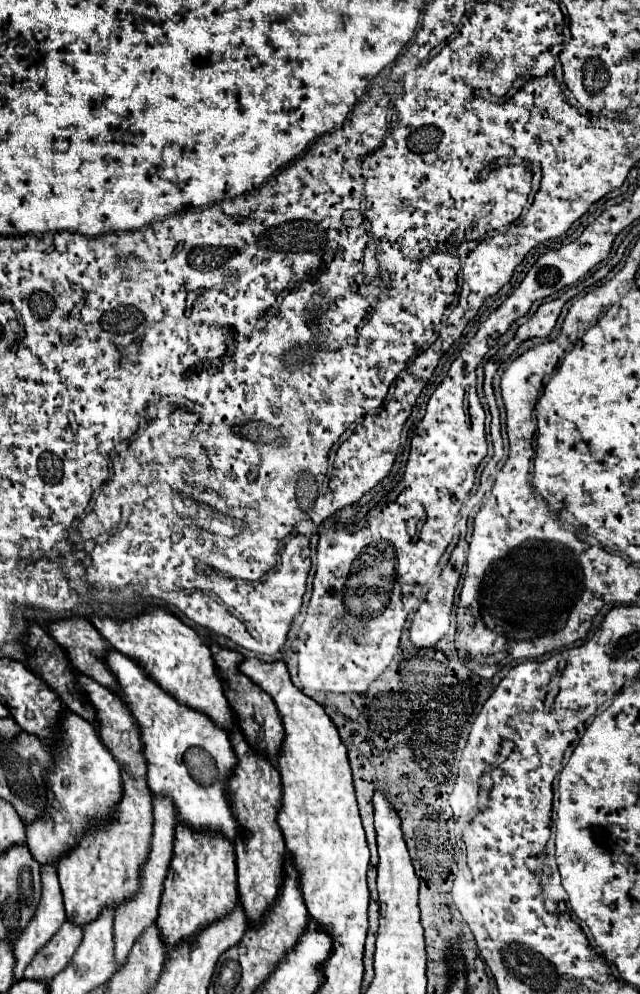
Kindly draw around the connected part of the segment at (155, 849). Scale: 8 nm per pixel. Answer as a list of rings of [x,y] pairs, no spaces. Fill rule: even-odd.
[[[154,798],[154,840],[150,842],[150,858],[146,858],[146,866],[142,866],[142,886],[130,902],[122,902],[116,910],[114,918],[114,940],[116,940],[116,962],[122,966],[126,962],[128,952],[132,950],[136,938],[156,922],[158,908],[160,908],[160,896],[164,890],[164,878],[172,860],[172,844],[174,844],[174,806],[166,802],[166,798]]]

